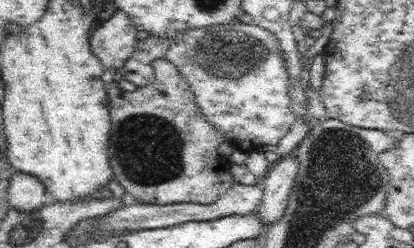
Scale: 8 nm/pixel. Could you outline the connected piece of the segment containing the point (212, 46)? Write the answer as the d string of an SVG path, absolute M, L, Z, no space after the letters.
M234 22L188 28L179 40L150 35L136 41L132 56L120 70L123 80L146 86L153 79L152 62L165 58L188 81L206 122L239 150L253 152L268 144L277 145L290 132L297 116L290 106L289 76L279 40L272 32L257 24Z

